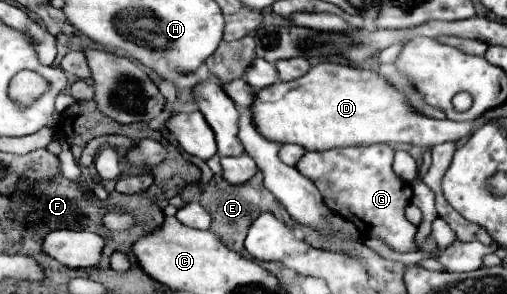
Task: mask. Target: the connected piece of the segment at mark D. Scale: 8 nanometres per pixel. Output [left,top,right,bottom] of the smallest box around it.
[252,62,486,150]

